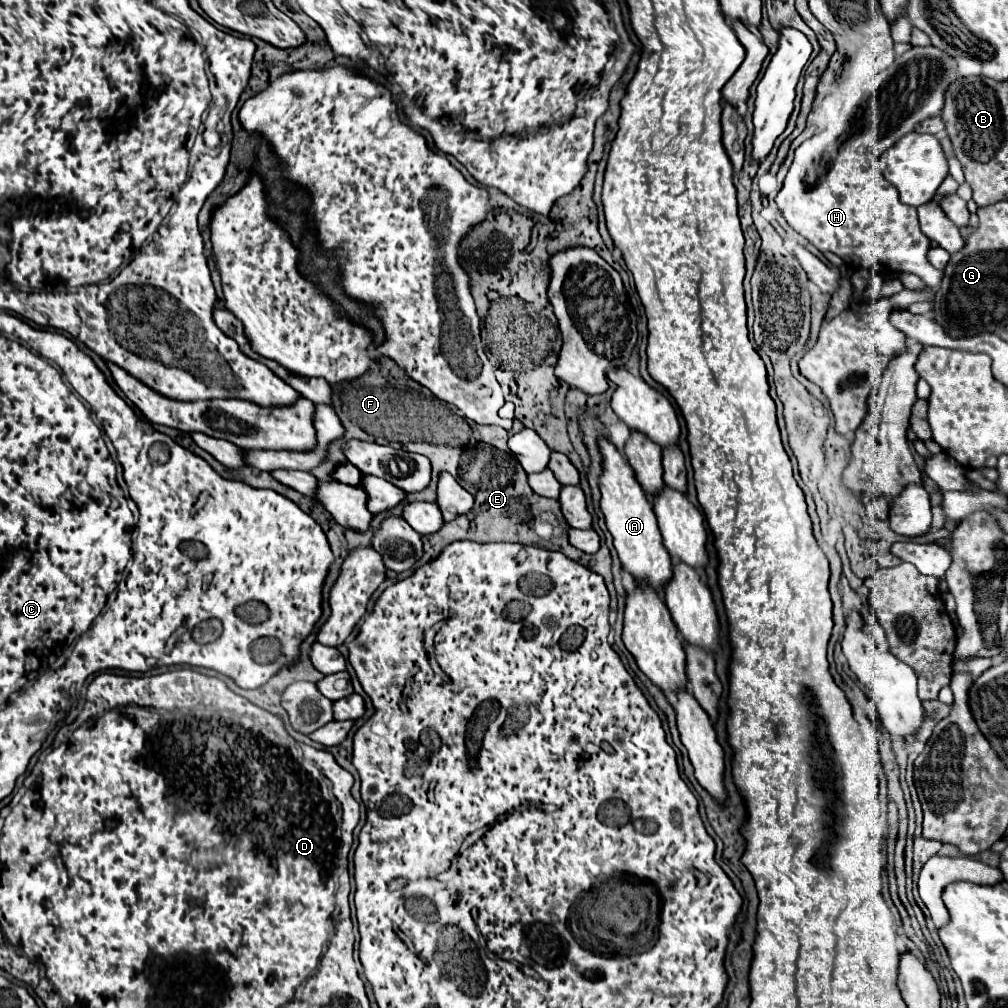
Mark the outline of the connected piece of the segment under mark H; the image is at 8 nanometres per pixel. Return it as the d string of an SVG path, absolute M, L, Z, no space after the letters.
M914 46L902 56L896 56L896 60L876 78L852 90L844 100L840 118L824 132L802 142L796 148L794 162L786 174L782 190L776 196L776 204L784 220L820 252L834 252L844 260L852 260L848 262L850 266L912 272L924 278L930 288L938 288L944 272L936 270L926 258L930 240L920 230L916 208L900 202L898 190L882 176L882 172L876 168L876 162L882 152L894 146L902 136L914 132L920 122L942 114L946 88L954 80L958 80L956 58L936 46Z

